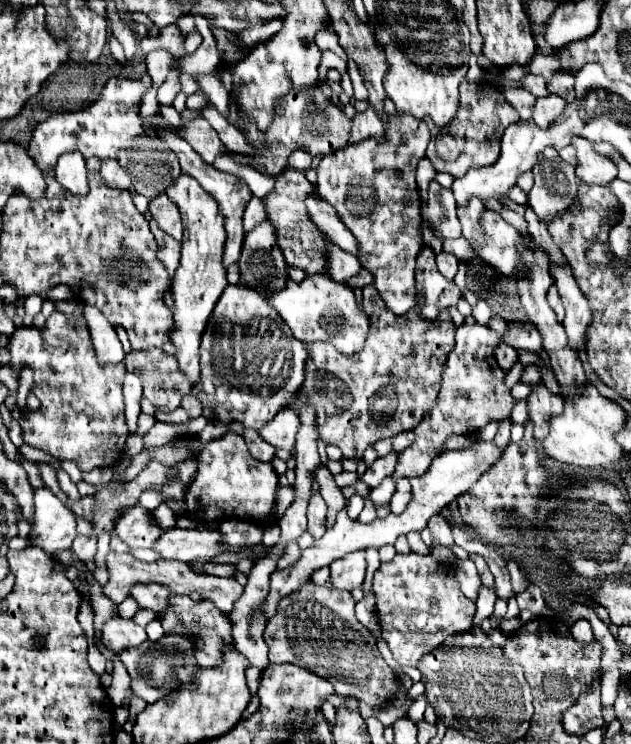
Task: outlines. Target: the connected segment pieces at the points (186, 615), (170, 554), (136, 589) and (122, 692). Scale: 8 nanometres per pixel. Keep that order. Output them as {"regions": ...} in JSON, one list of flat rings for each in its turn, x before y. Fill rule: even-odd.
{"regions":[[[171,596,169,610,161,616,165,632,193,634,197,642,197,660,203,668,213,668,223,662,225,646,231,646,231,622,226,614,217,610,211,602,193,602,189,596]],[[177,526,167,528,159,542,155,542,155,552,165,560,213,560,221,552,231,552,219,546,219,534,215,530,181,530]],[[139,584,131,588,131,596,139,602,141,608,153,610,157,616,167,610,167,598,171,596,169,586,159,584]],[[96,643,96,646,105,654,108,660,113,661,114,669,112,672,112,683,107,690,107,695,109,695,108,697,115,707,120,707,129,696,131,678,123,663,118,658,119,656,107,650,101,643]]]}

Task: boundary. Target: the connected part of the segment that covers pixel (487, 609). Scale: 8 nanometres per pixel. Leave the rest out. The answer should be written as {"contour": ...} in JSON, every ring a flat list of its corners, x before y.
{"contour":[[481,588,479,590,479,598,477,598,477,612,475,612,475,618,473,618,473,624,479,626,483,620,487,620,491,614,493,614,493,604,497,600,497,594,495,590,489,590,489,588]]}

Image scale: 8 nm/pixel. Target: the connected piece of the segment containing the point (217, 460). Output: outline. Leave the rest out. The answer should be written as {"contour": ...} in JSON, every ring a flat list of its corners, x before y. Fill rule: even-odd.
{"contour":[[227,432,219,440,205,444,203,452,197,456,197,474,185,492,185,510,189,518,197,522,215,522,219,518,259,518,261,526,271,526,277,522,275,496,277,496,277,472,269,462,255,460,243,436]]}

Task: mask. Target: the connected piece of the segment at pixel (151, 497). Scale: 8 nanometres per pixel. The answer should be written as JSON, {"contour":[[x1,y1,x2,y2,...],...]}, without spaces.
{"contour":[[147,490,147,492,143,492,141,498,139,498,139,504,143,504,147,510,157,508,161,502,165,502,165,498,163,498,163,494,157,492,157,490]]}

